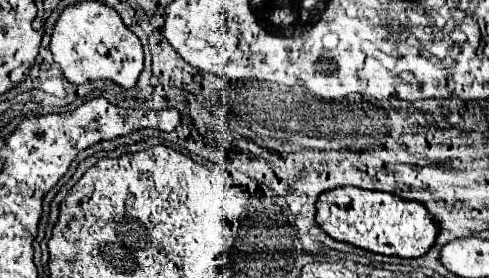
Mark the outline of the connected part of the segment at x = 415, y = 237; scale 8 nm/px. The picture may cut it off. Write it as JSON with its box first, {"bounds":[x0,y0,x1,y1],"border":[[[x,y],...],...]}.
{"bounds":[317,188,439,258],"border":[[[333,188],[317,200],[317,224],[335,240],[343,240],[375,254],[389,254],[401,258],[417,258],[427,254],[439,236],[439,222],[425,208],[423,202],[403,200],[391,192],[361,190],[361,188]]]}

